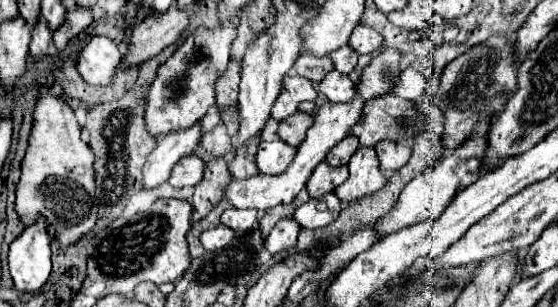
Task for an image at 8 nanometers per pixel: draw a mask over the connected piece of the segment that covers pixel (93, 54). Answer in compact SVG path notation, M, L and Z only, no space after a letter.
M94 35L80 49L76 67L86 83L110 85L110 79L116 73L120 61L122 61L122 53L112 39L104 35Z

